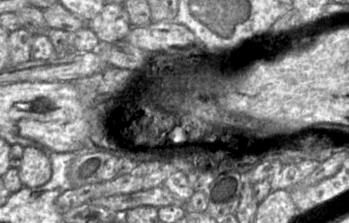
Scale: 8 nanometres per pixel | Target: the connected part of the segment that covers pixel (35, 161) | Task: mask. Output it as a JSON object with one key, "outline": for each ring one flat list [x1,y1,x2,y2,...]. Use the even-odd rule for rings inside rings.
{"outline":[[27,146,24,148,18,171,24,187,40,187,46,184,52,176,51,161,43,151]]}

